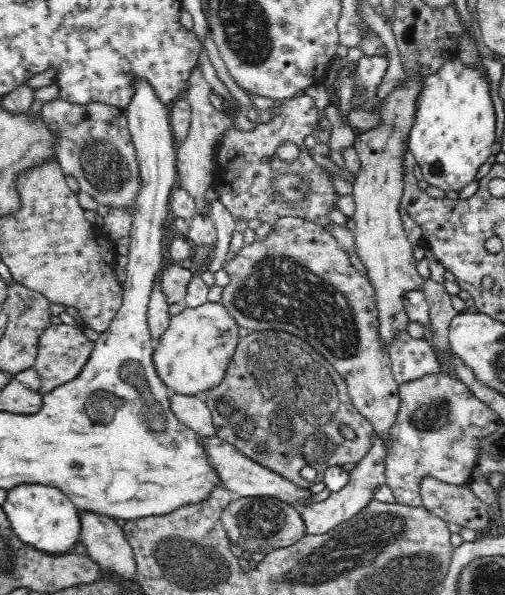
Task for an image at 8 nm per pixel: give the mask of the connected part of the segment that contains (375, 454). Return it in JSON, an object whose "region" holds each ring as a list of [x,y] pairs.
{"region":[[[372,434],[370,438],[370,450],[366,452],[366,456],[355,464],[350,471],[350,480],[346,482],[346,486],[338,492],[332,492],[328,498],[320,502],[311,503],[302,508],[301,517],[306,524],[305,534],[324,534],[338,524],[350,521],[356,514],[373,499],[373,492],[379,487],[386,485],[386,440],[379,438],[377,434]]]}

